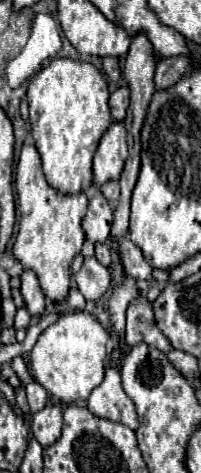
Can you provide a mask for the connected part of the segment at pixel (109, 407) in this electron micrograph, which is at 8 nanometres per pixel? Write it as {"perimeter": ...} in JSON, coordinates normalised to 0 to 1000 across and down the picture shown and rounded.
{"perimeter":[[[567,736],[547,744],[537,770],[527,770],[527,799],[498,816],[458,825],[458,833],[428,846],[438,867],[488,879],[527,884],[547,892],[627,896],[637,905],[677,909],[687,879],[657,846],[627,837],[607,808],[597,808],[597,770],[617,761],[617,744],[597,736]]]}

